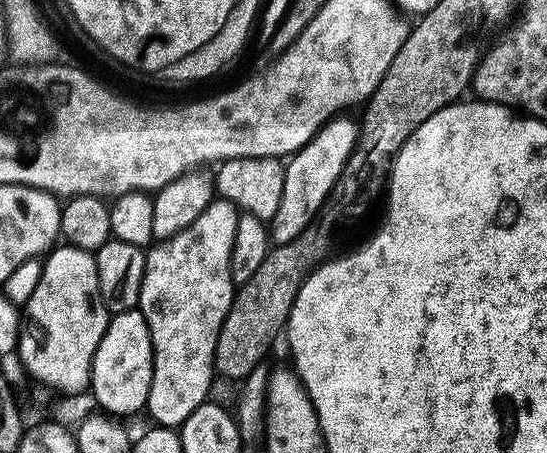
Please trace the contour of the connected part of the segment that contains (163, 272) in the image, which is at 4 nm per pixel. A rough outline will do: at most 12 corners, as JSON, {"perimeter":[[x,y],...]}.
{"perimeter":[[215,200],[147,251],[146,410],[181,427],[207,401],[236,289],[239,213]]}

